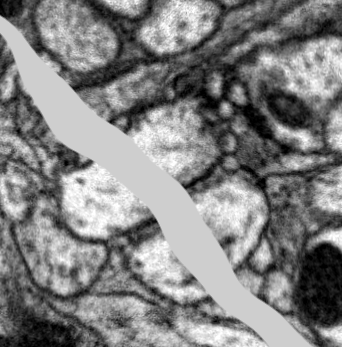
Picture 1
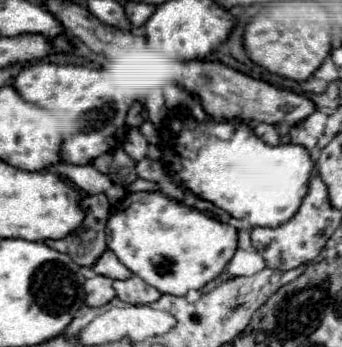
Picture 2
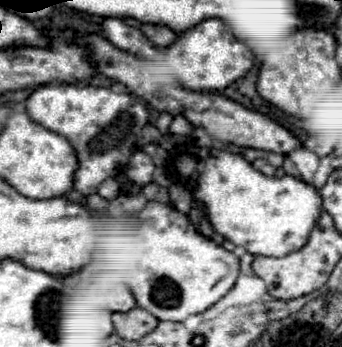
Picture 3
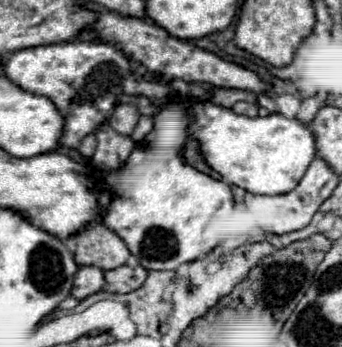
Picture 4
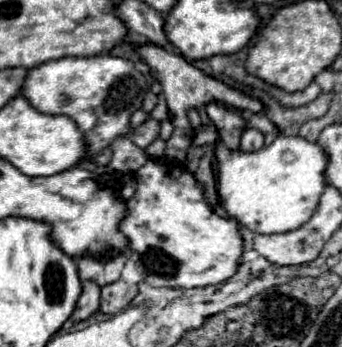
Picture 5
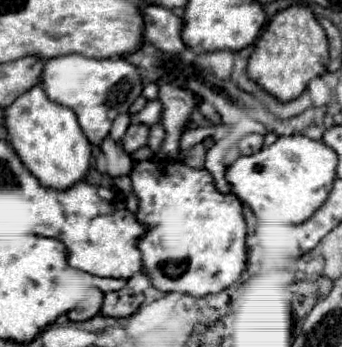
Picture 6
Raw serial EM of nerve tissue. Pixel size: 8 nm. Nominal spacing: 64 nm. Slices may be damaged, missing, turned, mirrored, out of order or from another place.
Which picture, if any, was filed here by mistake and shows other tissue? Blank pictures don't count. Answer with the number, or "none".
none

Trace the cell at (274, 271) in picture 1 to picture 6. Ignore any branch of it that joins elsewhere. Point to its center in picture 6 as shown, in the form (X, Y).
(90, 306)

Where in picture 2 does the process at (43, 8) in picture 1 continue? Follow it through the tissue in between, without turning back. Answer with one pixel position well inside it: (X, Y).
(293, 40)

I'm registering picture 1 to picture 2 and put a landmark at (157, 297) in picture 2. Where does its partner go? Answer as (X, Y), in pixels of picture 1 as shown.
(205, 309)

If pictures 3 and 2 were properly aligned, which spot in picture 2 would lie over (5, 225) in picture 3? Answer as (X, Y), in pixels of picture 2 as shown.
(8, 202)

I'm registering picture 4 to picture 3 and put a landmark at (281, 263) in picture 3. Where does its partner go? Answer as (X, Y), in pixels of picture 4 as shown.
(268, 202)

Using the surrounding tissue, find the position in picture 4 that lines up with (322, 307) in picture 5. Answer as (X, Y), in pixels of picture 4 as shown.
(308, 272)

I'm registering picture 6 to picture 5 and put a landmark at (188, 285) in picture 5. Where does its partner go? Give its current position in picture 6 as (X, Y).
(196, 291)

